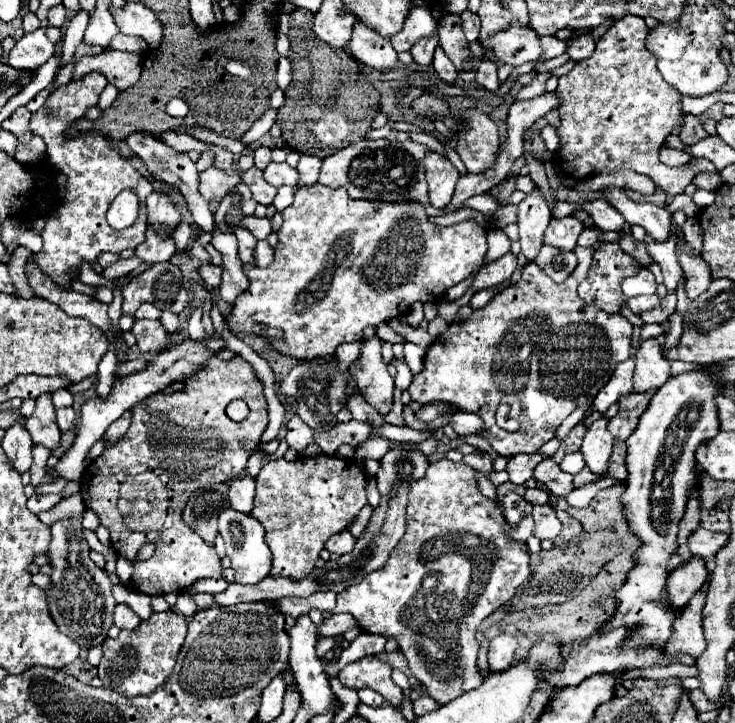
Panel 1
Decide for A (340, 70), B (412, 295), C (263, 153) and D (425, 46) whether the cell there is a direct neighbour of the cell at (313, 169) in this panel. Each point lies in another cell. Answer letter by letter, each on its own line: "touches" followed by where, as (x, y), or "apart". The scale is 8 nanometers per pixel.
A: touches (312, 155)
B: touches (307, 186)
C: apart
D: apart

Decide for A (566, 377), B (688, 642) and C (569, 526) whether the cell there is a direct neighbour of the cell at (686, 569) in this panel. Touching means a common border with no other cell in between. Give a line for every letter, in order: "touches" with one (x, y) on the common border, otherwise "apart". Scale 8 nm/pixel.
A: apart
B: touches (691, 598)
C: apart

